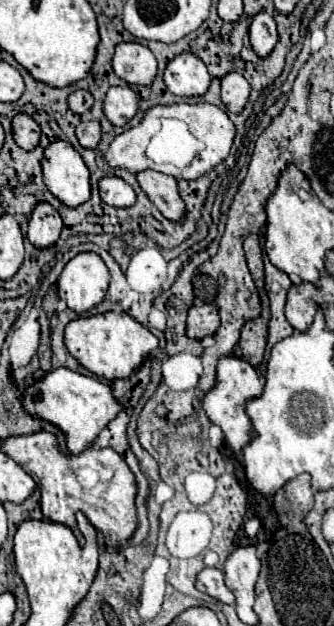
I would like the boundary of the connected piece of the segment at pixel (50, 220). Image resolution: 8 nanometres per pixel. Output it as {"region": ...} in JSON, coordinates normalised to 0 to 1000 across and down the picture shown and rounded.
{"region":[[[120,323],[90,345],[90,361],[78,371],[90,390],[114,399],[150,396],[180,380],[180,367],[186,367],[180,342],[150,326]]]}

